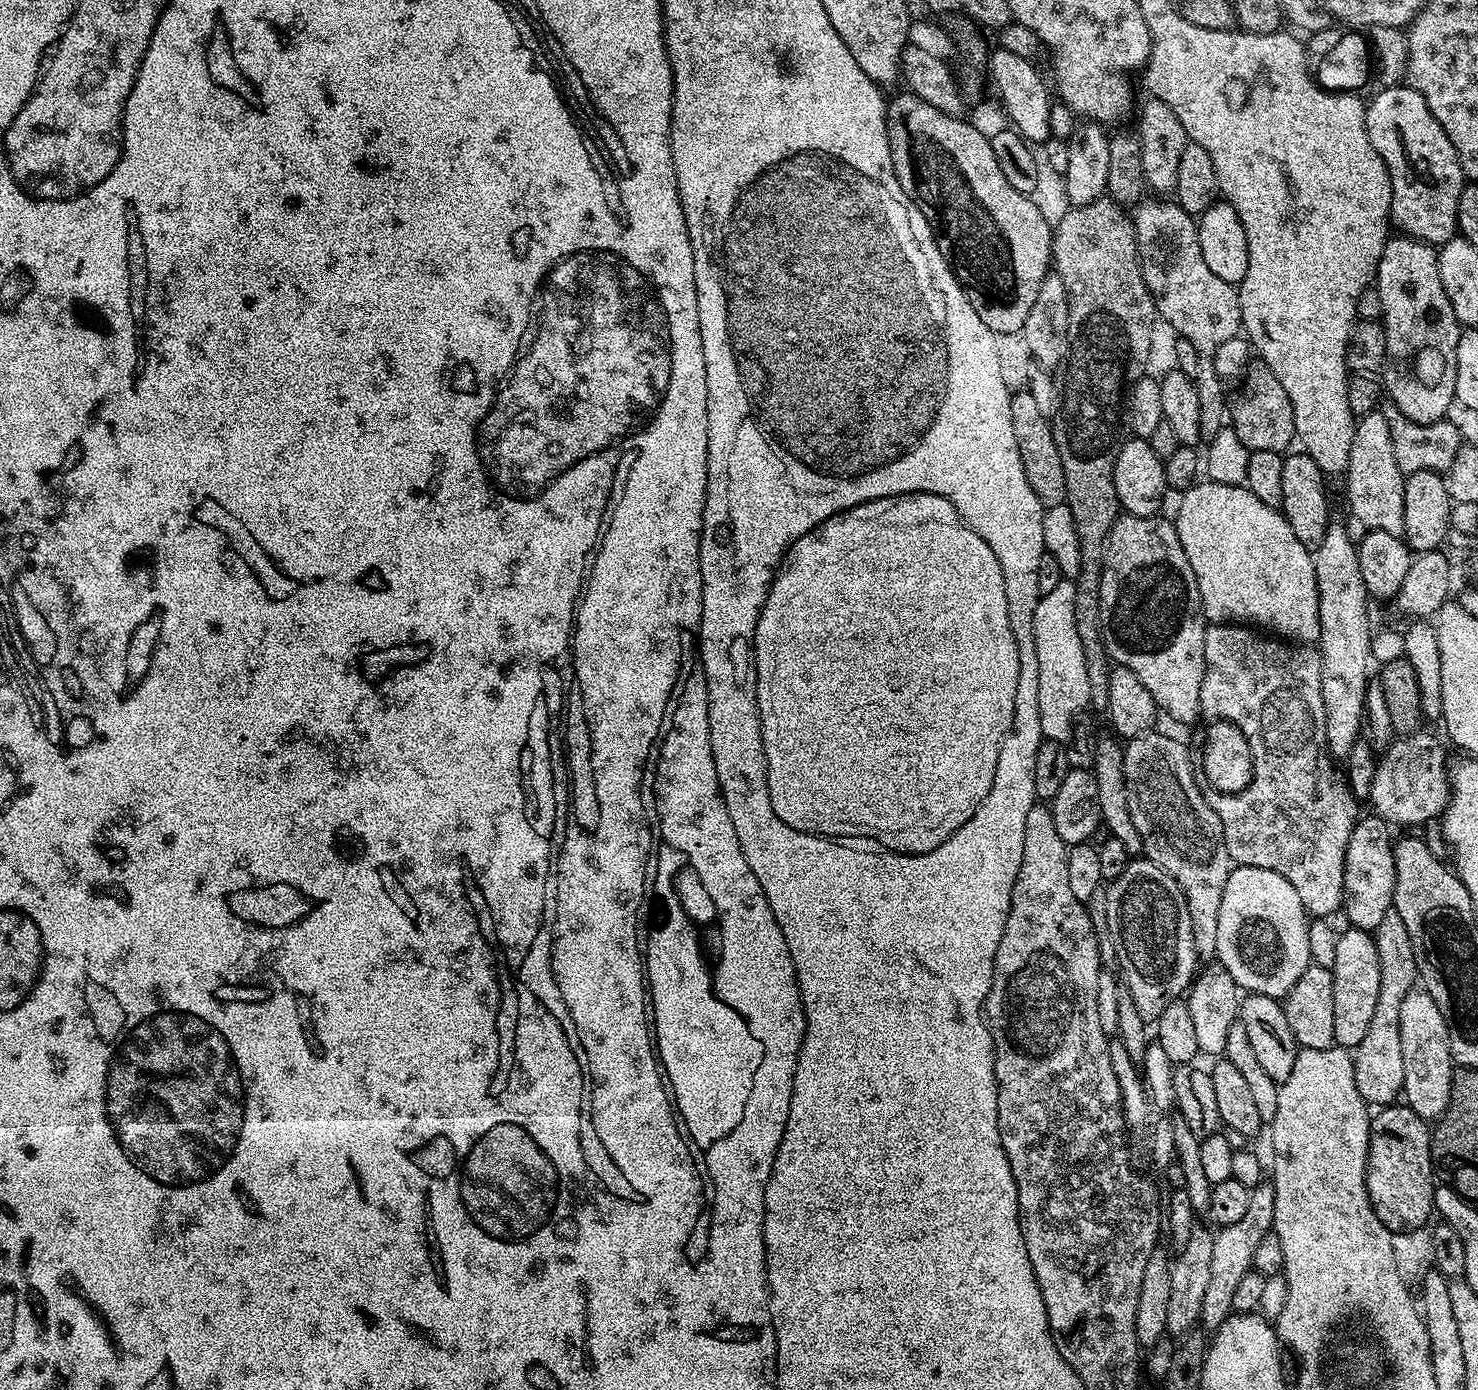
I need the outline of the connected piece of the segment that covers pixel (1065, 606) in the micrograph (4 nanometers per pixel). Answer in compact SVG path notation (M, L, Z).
M1062 579L1058 582L1054 590L1050 593L1041 595L1038 606L1034 610L1034 626L1030 629L1030 635L1034 638L1034 654L1038 654L1038 715L1042 721L1042 734L1045 741L1052 741L1067 745L1074 730L1074 720L1080 712L1085 711L1091 705L1090 698L1090 674L1086 674L1086 650L1082 646L1082 637L1078 634L1078 621L1074 619L1074 590L1076 589L1075 580Z

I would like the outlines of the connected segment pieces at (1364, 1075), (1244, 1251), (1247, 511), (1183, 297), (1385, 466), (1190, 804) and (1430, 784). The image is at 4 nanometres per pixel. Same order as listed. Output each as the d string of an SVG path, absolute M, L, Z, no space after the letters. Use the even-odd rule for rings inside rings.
M1392 907L1386 910L1382 922L1374 929L1374 946L1378 946L1378 970L1381 981L1378 985L1378 1002L1374 1009L1374 1018L1370 1021L1370 1027L1366 1038L1354 1050L1354 1082L1358 1082L1358 1094L1362 1094L1365 1104L1369 1106L1388 1106L1392 1100L1401 1095L1404 1086L1404 1075L1402 1074L1402 1058L1398 1054L1398 1033L1396 1031L1396 1019L1398 1010L1402 1006L1402 998L1410 989L1417 987L1418 973L1414 962L1414 950L1410 946L1410 934L1406 934L1406 926L1398 910Z
M1262 1182L1252 1189L1250 1203L1244 1217L1231 1226L1219 1229L1214 1235L1214 1250L1210 1261L1210 1279L1206 1285L1206 1298L1202 1298L1199 1327L1204 1330L1215 1330L1223 1326L1229 1316L1233 1315L1234 1293L1243 1275L1253 1271L1252 1259L1258 1242L1272 1231L1274 1222L1274 1186L1271 1182Z
M1197 482L1181 496L1184 497L1174 515L1174 523L1182 550L1186 550L1186 558L1190 558L1190 570L1194 570L1198 582L1205 621L1255 626L1304 646L1319 641L1318 582L1314 578L1312 552L1294 538L1294 530L1290 530L1290 522L1286 522L1283 511L1266 506L1266 502L1254 498L1247 486L1238 484Z
M1145 199L1132 216L1142 278L1154 298L1159 319L1170 322L1181 340L1194 342L1201 357L1211 357L1227 339L1241 335L1239 291L1206 266L1194 217L1175 199L1152 199L1156 200Z
M1377 410L1359 417L1354 430L1354 442L1350 445L1350 462L1346 473L1346 481L1348 480L1348 508L1352 511L1352 516L1360 524L1365 524L1363 527L1368 530L1386 530L1386 534L1394 534L1395 536L1403 537L1404 523L1402 522L1402 502L1404 501L1404 473L1398 470L1398 462L1394 462L1394 446L1390 442L1390 426L1386 426L1383 411Z
M1153 730L1151 732L1147 732L1146 734L1142 734L1141 736L1135 736L1134 739L1127 741L1123 745L1124 750L1124 781L1126 782L1126 790L1128 791L1128 805L1130 806L1130 818L1134 818L1134 827L1138 829L1138 834L1142 834L1142 846L1144 847L1143 855L1156 863L1156 865L1162 870L1166 870L1166 874L1170 874L1174 878L1174 882L1178 882L1178 886L1182 890L1182 894L1186 898L1186 906L1190 910L1190 918L1192 919L1192 933L1194 934L1194 938L1196 939L1196 951L1197 953L1204 954L1204 952L1208 952L1208 954L1215 953L1216 951L1216 939L1218 938L1218 906L1222 906L1222 890L1226 890L1226 878L1230 878L1230 874L1232 873L1232 869L1234 867L1232 863L1232 859L1230 858L1230 854L1226 850L1226 842L1224 841L1224 835L1222 834L1222 822L1218 818L1218 814L1214 814L1214 810L1210 807L1210 805L1206 802L1206 798L1204 797L1201 785L1196 785L1196 774L1198 778L1198 772L1195 768L1192 769L1192 756L1188 753L1188 748L1183 744L1180 740L1175 740L1172 736L1163 736L1160 733L1160 730Z
M1421 730L1395 739L1377 761L1368 802L1373 806L1373 813L1390 826L1400 824L1408 828L1416 824L1424 825L1441 817L1448 805L1451 781L1446 754L1437 738L1426 732Z

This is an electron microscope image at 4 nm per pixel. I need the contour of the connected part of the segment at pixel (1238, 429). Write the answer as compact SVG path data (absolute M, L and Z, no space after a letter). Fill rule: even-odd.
M1263 366L1249 367L1247 374L1244 389L1230 400L1230 427L1248 447L1249 452L1270 450L1281 454L1287 453L1296 440L1296 427L1294 406L1290 406L1290 398L1286 398L1282 382L1278 382L1271 370Z

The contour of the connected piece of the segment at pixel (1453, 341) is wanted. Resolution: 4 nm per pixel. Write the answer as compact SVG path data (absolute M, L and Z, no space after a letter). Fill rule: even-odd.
M1393 235L1382 250L1374 287L1382 298L1386 334L1382 388L1387 399L1419 424L1445 419L1456 400L1455 350L1462 325L1456 321L1446 290L1442 290L1442 278L1438 278L1437 249L1412 236Z

